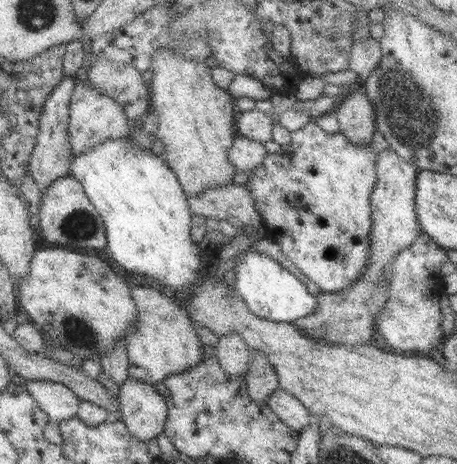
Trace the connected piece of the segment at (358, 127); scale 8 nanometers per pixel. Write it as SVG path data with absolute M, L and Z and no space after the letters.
M352 86L341 96L334 110L339 120L339 130L355 145L371 143L376 130L375 109L367 98L364 88Z

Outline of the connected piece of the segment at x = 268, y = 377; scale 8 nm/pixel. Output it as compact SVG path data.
M262 351L252 352L245 379L248 394L254 402L266 403L279 387L279 376Z

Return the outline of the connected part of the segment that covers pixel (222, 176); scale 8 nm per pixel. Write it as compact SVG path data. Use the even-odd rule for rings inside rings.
M174 49L156 51L151 60L153 79L150 85L150 110L158 117L155 138L160 139L168 155L168 166L192 198L206 187L215 189L232 183L236 173L227 157L235 128L235 102L227 89L216 86L212 68L206 60L183 59Z

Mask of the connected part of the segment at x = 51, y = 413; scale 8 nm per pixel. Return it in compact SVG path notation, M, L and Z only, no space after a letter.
M24 379L23 386L54 422L77 416L81 398L61 382Z

